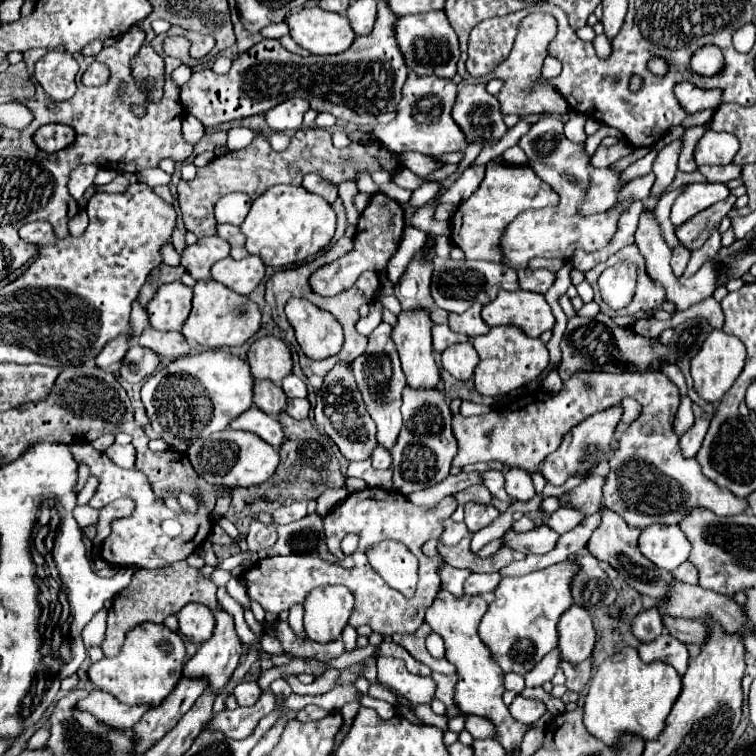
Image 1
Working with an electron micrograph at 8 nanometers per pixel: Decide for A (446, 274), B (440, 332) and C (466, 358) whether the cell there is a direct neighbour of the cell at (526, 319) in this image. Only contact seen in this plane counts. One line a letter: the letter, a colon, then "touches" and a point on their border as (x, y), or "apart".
A: touches (499, 292)
B: apart
C: apart

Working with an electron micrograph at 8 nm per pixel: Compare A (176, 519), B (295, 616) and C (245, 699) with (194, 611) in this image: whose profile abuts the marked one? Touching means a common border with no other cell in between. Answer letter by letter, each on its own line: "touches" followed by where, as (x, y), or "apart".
A: apart
B: apart
C: apart

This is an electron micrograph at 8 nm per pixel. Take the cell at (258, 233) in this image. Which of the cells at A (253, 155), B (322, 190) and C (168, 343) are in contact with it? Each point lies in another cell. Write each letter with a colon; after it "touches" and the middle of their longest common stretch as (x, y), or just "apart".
A: touches (274, 185)
B: touches (316, 194)
C: apart

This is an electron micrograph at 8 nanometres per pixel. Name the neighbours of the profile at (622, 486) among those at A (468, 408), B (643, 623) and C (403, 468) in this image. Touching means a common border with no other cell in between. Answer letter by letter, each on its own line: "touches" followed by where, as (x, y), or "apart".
A: touches (474, 415)
B: apart
C: touches (455, 439)

